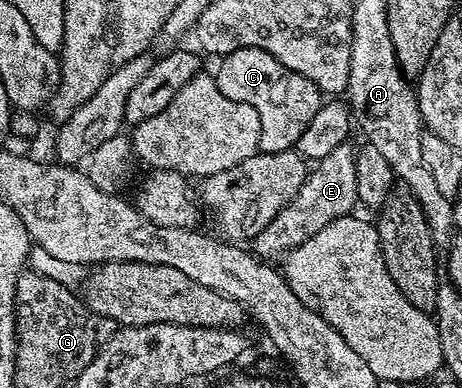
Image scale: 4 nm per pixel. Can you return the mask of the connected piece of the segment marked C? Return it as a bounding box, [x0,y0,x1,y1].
[215,48,315,152]

